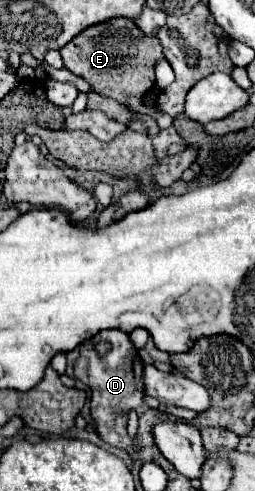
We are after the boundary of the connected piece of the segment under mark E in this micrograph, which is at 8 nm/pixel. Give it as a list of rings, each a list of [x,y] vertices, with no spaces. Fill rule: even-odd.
[[[114,17],[84,29],[60,49],[60,55],[64,59],[64,67],[74,75],[86,79],[92,85],[92,91],[116,99],[124,107],[128,107],[128,97],[142,101],[142,97],[154,87],[154,65],[156,61],[164,59],[160,41],[154,35],[142,33],[142,29],[138,29],[138,25],[128,17]]]

